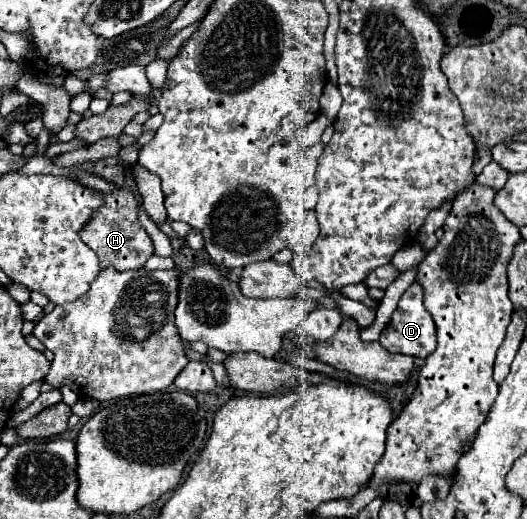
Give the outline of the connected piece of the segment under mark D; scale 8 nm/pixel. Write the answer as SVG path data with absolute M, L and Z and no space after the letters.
M412 283L406 289L406 293L402 295L396 311L392 313L388 325L384 327L384 331L380 335L380 343L382 343L382 347L386 347L392 353L404 353L404 355L420 357L420 359L426 359L428 355L434 353L434 349L436 349L436 327L434 327L430 313L426 311L426 307L422 303L422 287L418 283Z

